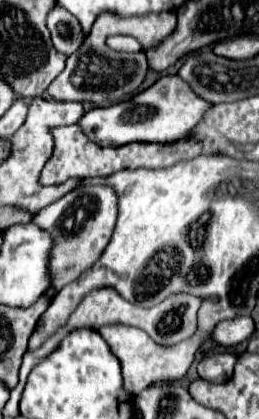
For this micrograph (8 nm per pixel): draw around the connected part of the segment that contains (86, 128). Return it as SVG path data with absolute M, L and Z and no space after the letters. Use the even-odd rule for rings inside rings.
M161 76L153 86L139 92L127 102L107 108L93 108L77 122L85 136L99 146L123 146L129 142L173 142L191 134L191 128L211 108L209 102L195 96L195 92L179 76Z

